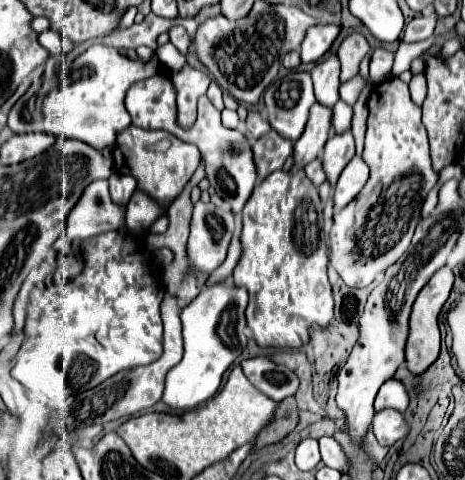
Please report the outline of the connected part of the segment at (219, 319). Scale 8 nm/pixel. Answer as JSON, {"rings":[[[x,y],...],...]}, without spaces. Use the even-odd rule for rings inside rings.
{"rings":[[[223,284],[209,286],[201,290],[201,294],[183,308],[183,360],[173,366],[165,376],[163,402],[173,410],[195,410],[211,400],[221,386],[221,378],[225,370],[235,362],[241,354],[241,348],[247,344],[247,324],[245,324],[245,308],[247,308],[247,290],[245,288],[225,288]]]}

